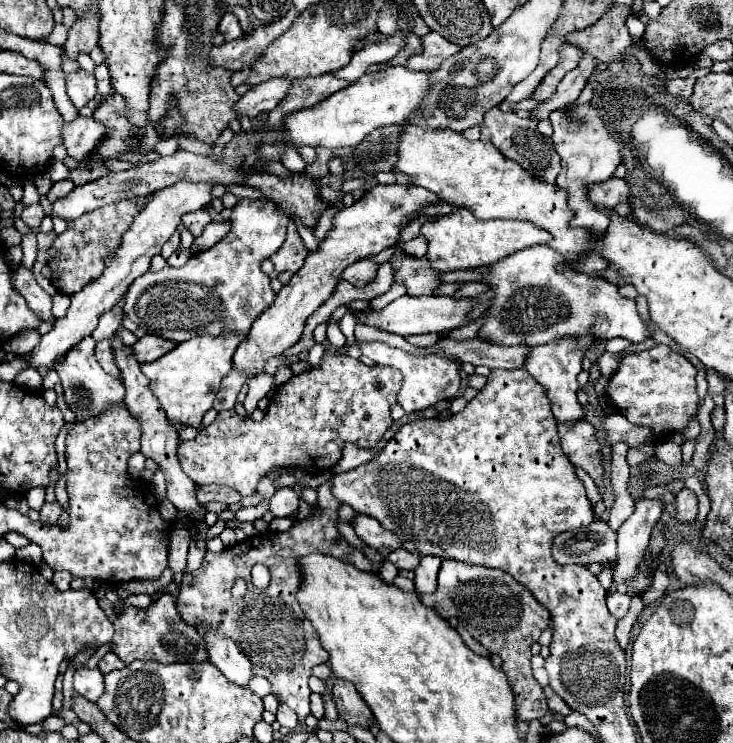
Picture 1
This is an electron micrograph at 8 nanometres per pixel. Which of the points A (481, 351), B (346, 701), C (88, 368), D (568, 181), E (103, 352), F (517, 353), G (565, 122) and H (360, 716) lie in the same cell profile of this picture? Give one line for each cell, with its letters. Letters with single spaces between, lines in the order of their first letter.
A F
B H
C
D G
E

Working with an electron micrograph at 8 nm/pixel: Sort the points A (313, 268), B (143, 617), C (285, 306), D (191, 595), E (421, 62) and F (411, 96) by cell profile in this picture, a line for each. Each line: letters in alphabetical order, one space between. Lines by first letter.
A C
B
D
E
F

